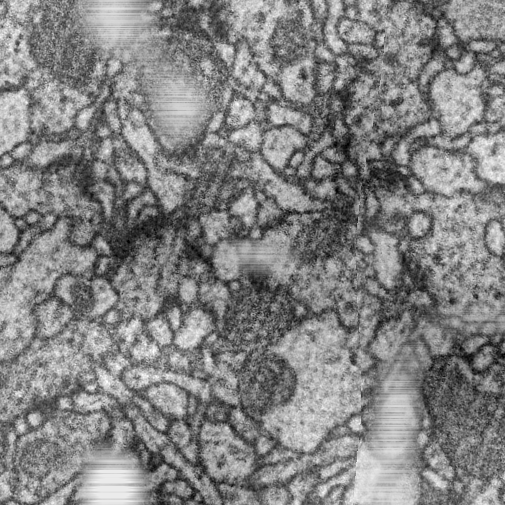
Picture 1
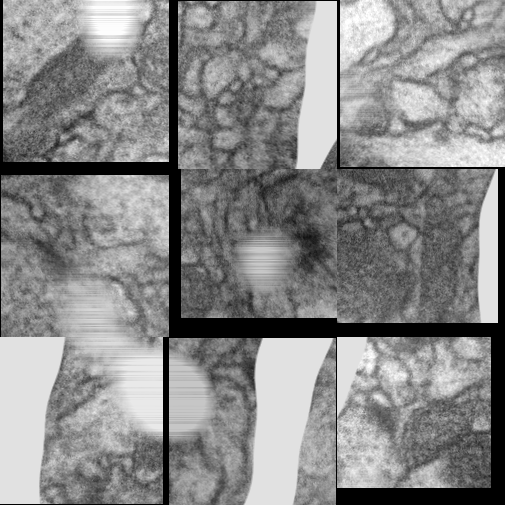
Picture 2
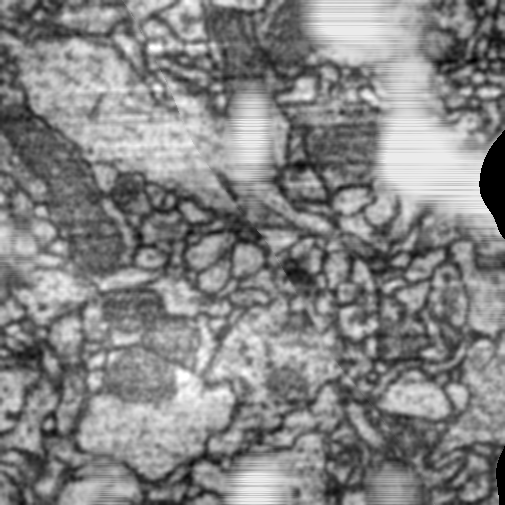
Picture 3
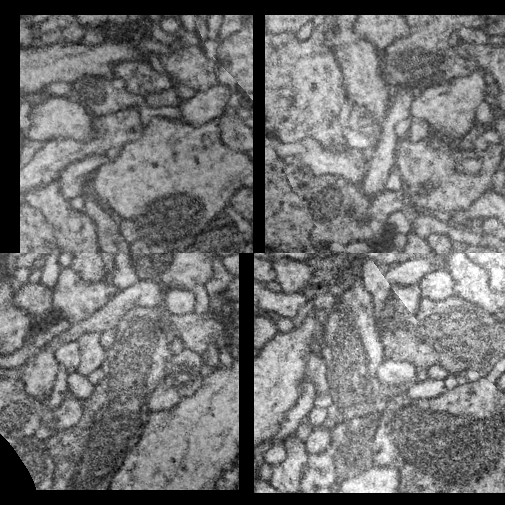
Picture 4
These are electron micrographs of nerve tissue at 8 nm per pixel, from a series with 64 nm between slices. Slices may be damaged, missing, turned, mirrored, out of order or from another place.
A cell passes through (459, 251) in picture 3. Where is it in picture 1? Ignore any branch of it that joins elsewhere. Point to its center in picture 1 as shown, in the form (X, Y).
(381, 3)

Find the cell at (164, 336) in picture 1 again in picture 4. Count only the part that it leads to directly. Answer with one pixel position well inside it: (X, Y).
(178, 301)

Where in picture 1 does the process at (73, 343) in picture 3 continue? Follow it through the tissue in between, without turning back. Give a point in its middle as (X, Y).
(171, 400)

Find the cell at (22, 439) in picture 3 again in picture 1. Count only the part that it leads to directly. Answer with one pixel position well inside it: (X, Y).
(225, 456)

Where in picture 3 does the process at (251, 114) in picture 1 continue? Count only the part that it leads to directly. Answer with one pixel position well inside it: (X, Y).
(350, 201)

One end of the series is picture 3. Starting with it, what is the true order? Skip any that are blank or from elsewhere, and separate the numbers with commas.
3, 4, 2, 1

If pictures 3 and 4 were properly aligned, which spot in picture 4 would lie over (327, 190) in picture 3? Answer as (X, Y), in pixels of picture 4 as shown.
(422, 301)

